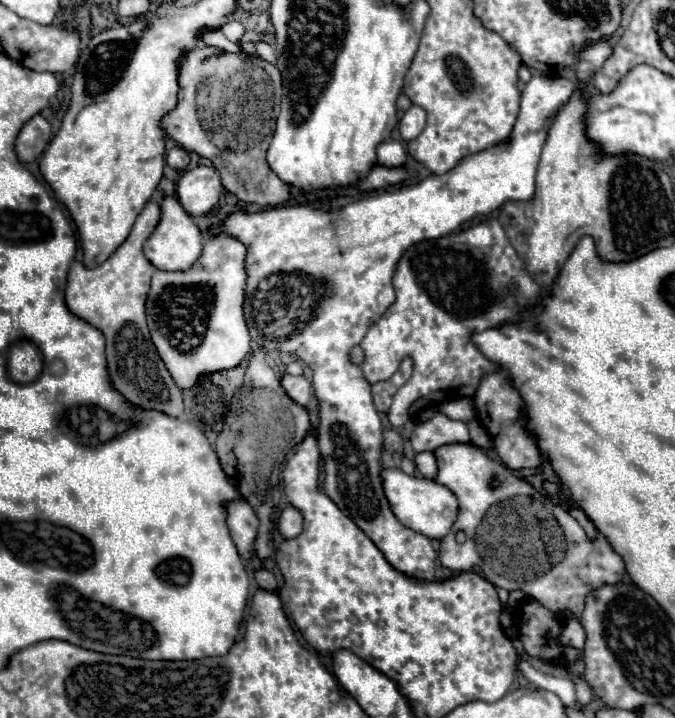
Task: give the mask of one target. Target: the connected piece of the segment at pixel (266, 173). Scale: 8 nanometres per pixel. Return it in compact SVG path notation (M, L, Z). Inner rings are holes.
M214 46L196 48L188 52L186 60L182 60L180 72L180 94L178 108L162 120L162 128L188 152L202 154L202 136L208 138L208 132L202 128L210 128L210 148L220 158L220 170L224 174L224 188L238 196L244 202L254 202L260 206L278 206L288 202L290 186L282 182L266 162L266 150L274 134L274 124L282 98L282 80L280 72L274 64L248 54L230 54ZM202 112L202 124L198 118ZM218 144L218 146L216 146ZM230 164L230 168L226 166Z

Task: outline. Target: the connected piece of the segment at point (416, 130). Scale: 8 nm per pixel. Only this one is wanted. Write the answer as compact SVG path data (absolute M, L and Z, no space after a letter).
M410 106L404 116L400 118L398 122L398 130L400 130L400 136L410 142L414 140L426 126L426 112L420 108L420 106Z

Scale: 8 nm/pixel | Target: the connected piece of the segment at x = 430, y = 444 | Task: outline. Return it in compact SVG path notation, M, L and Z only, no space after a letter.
M434 412L432 418L428 418L422 424L416 424L410 438L414 452L426 452L426 450L434 452L444 444L456 444L456 442L470 442L466 424L448 420L440 412Z

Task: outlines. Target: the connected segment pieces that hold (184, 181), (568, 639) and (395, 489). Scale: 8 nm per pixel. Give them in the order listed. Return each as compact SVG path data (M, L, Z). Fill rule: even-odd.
M198 166L180 178L176 196L188 214L204 216L218 204L222 190L218 170L212 166Z
M568 618L564 622L564 628L562 628L562 634L560 634L560 642L564 646L572 646L576 650L582 650L584 648L584 642L586 642L586 632L582 628L582 624L576 620L576 618Z
M384 470L382 478L384 478L384 492L392 506L392 512L406 528L424 534L430 540L442 540L450 532L458 516L458 500L446 486L434 480L408 476L402 470Z

